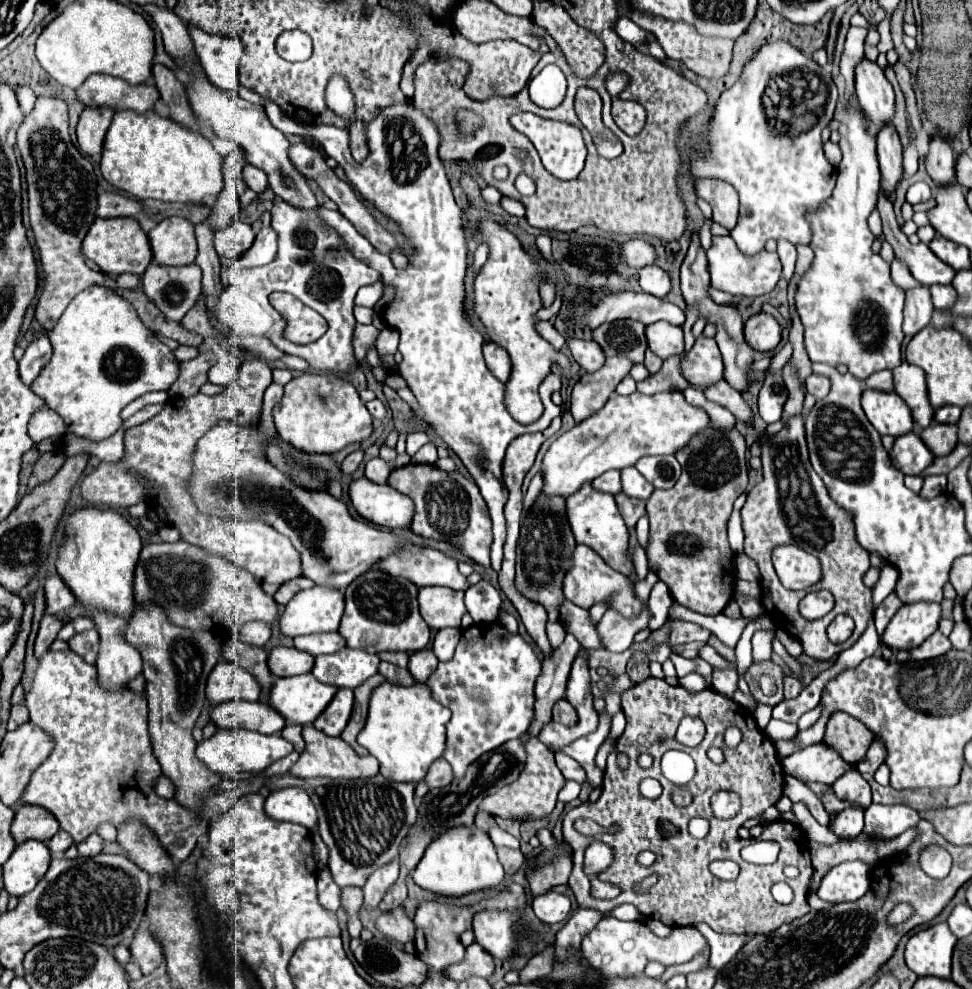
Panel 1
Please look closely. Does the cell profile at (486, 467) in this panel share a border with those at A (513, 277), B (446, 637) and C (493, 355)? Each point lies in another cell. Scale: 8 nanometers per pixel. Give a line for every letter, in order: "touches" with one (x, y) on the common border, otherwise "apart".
A: touches (539, 398)
B: apart
C: touches (488, 366)

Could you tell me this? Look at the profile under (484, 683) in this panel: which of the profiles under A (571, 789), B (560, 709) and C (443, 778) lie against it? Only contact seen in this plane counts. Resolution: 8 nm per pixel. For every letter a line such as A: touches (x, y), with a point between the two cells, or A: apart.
A: apart
B: apart
C: touches (450, 766)

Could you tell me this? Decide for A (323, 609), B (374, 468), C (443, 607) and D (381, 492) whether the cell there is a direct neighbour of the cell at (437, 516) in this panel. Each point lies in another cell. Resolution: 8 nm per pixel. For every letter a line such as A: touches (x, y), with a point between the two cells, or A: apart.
A: apart
B: touches (390, 474)
C: apart
D: touches (407, 496)

